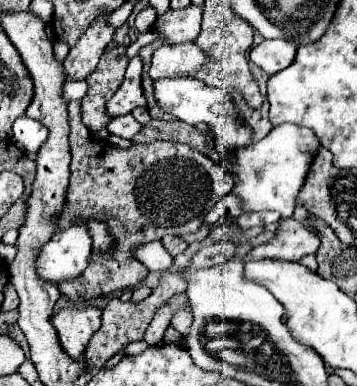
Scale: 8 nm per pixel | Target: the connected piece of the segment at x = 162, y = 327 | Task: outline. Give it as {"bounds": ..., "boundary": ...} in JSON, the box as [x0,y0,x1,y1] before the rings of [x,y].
{"bounds":[145,294,189,346],"boundary":[[[185,294],[173,296],[173,298],[155,314],[153,322],[149,324],[149,328],[147,328],[147,332],[145,332],[145,342],[147,342],[147,344],[153,346],[153,344],[159,344],[159,342],[163,340],[163,332],[165,332],[167,326],[169,326],[169,318],[171,318],[173,312],[175,312],[177,308],[181,308],[181,306],[189,306]]]}

